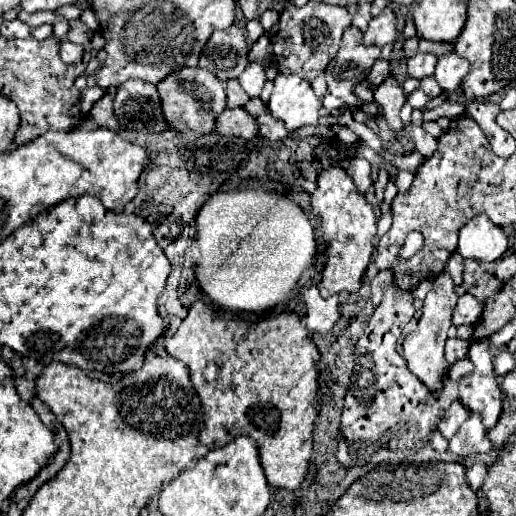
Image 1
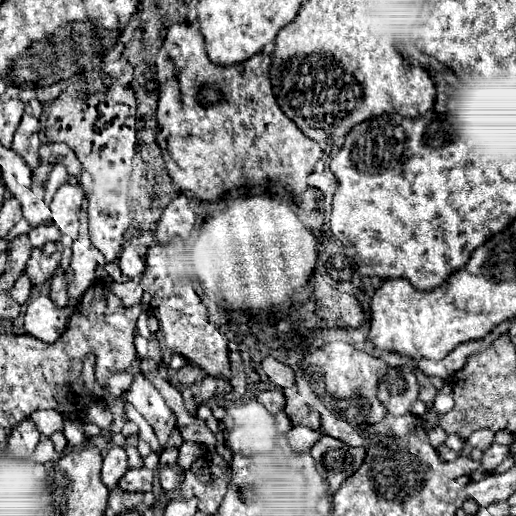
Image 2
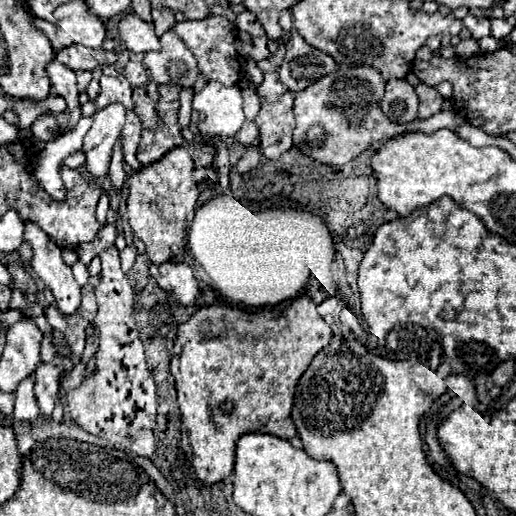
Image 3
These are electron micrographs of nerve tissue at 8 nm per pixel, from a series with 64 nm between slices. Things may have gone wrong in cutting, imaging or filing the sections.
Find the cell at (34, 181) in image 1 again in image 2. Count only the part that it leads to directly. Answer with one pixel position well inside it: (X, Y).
(501, 278)

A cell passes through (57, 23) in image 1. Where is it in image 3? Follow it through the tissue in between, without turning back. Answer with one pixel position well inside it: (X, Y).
(465, 49)

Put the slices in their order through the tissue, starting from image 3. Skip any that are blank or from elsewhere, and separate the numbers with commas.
3, 2, 1

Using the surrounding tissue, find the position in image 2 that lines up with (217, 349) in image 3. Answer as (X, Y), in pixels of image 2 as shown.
(204, 154)

